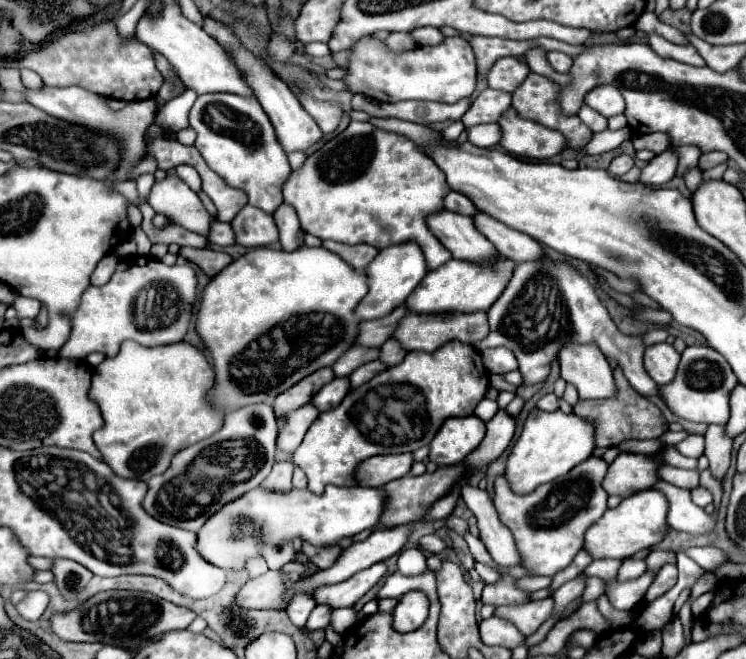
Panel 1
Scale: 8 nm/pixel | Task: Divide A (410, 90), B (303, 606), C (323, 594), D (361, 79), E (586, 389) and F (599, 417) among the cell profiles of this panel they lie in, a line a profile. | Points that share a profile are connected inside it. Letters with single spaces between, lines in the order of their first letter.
A D
B
C
E
F

